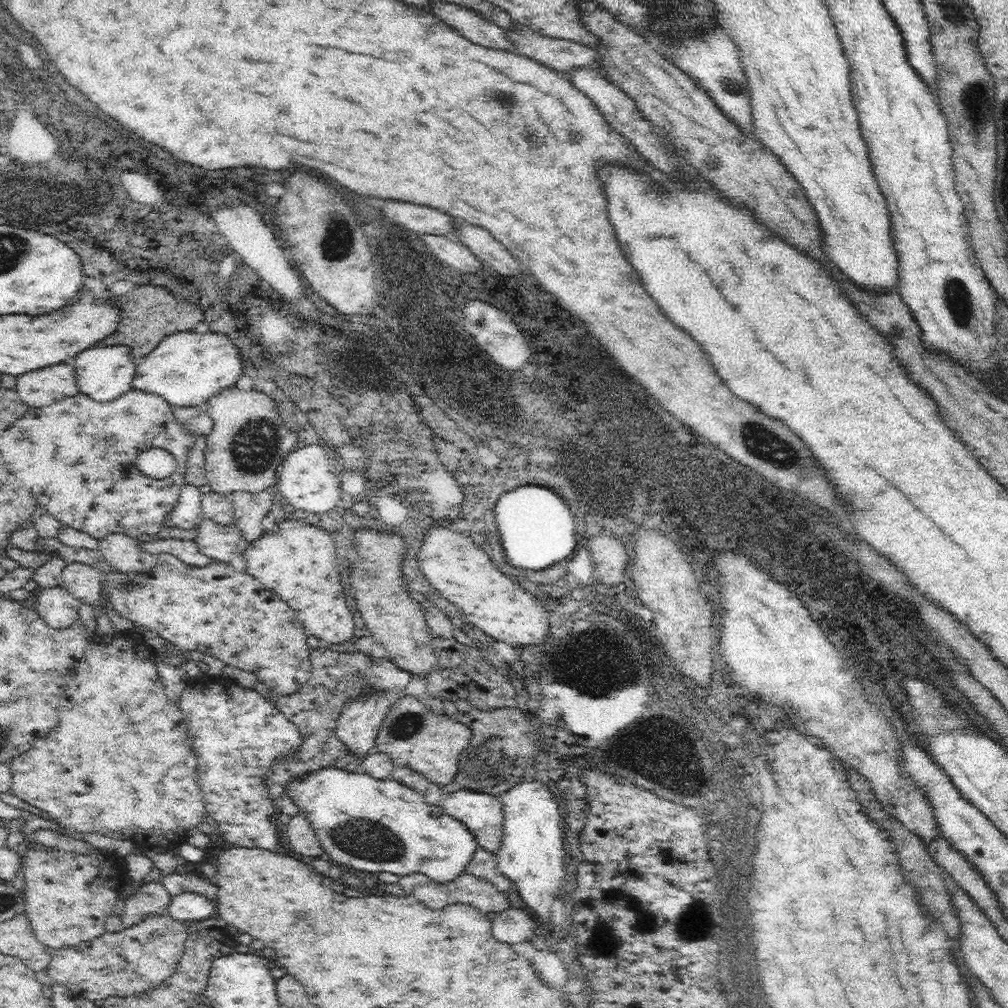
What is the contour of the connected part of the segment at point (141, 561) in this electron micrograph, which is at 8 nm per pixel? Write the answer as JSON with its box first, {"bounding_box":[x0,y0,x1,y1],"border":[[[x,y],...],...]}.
{"bounding_box":[98,532,156,572],"border":[[[118,532],[98,540],[98,550],[111,567],[120,572],[148,572],[156,563],[156,556],[146,552],[135,537]]]}

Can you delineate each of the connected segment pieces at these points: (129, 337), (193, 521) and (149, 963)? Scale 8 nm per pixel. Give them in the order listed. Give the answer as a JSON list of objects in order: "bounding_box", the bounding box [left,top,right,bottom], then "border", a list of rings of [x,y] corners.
[{"bounding_box":[104,284,204,361],"border":[[[142,284],[134,289],[134,292],[118,296],[116,304],[122,308],[121,320],[116,328],[117,332],[114,336],[108,336],[104,340],[104,344],[106,346],[116,344],[116,346],[130,348],[130,355],[134,361],[139,361],[146,354],[154,351],[158,344],[170,334],[200,329],[202,318],[204,318],[204,312],[198,304],[178,298],[160,286],[144,286]]]},{"bounding_box":[166,483,205,529],"border":[[[186,483],[180,488],[180,500],[176,508],[166,516],[173,526],[182,529],[196,529],[202,518],[201,509],[205,495],[197,486]]]},{"bounding_box":[45,910,196,1001],"border":[[[166,910],[162,916],[148,916],[142,923],[120,932],[104,931],[92,940],[71,947],[48,948],[51,959],[45,971],[52,982],[64,985],[75,997],[95,1001],[104,1000],[110,996],[140,996],[140,994],[146,994],[148,990],[158,988],[162,982],[166,982],[166,979],[174,974],[184,954],[186,938],[196,927],[196,924],[175,920]]]}]

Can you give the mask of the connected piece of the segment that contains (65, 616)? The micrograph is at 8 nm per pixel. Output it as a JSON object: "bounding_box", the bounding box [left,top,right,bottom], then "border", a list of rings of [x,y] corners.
{"bounding_box":[33,586,81,629],"border":[[[64,586],[41,588],[33,601],[45,623],[56,629],[66,629],[78,622],[81,602]]]}

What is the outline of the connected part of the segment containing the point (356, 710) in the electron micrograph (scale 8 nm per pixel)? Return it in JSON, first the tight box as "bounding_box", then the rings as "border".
{"bounding_box":[337,691,390,758],"border":[[[384,691],[348,700],[338,716],[337,737],[352,754],[363,758],[376,748],[378,730],[390,707]]]}

